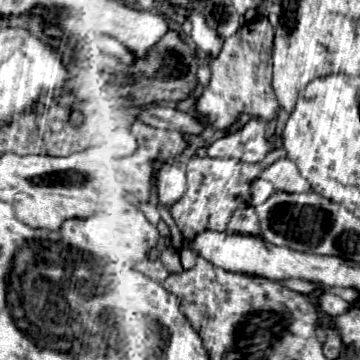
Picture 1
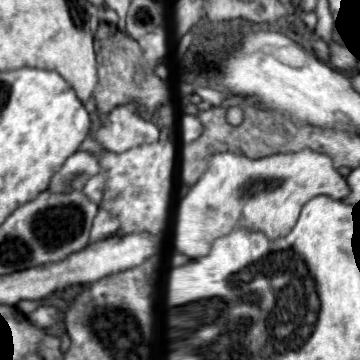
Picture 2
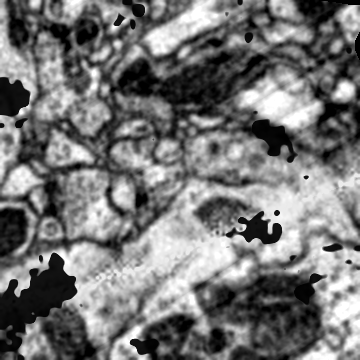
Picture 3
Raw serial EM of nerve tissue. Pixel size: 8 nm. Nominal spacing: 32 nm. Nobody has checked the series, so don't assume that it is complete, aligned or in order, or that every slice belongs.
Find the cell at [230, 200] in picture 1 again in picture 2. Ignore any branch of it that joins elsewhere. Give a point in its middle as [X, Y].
[141, 189]

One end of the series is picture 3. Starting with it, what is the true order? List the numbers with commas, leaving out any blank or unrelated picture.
3, 1, 2

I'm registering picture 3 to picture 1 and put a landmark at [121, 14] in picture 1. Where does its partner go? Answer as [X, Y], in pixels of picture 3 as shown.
[176, 24]

